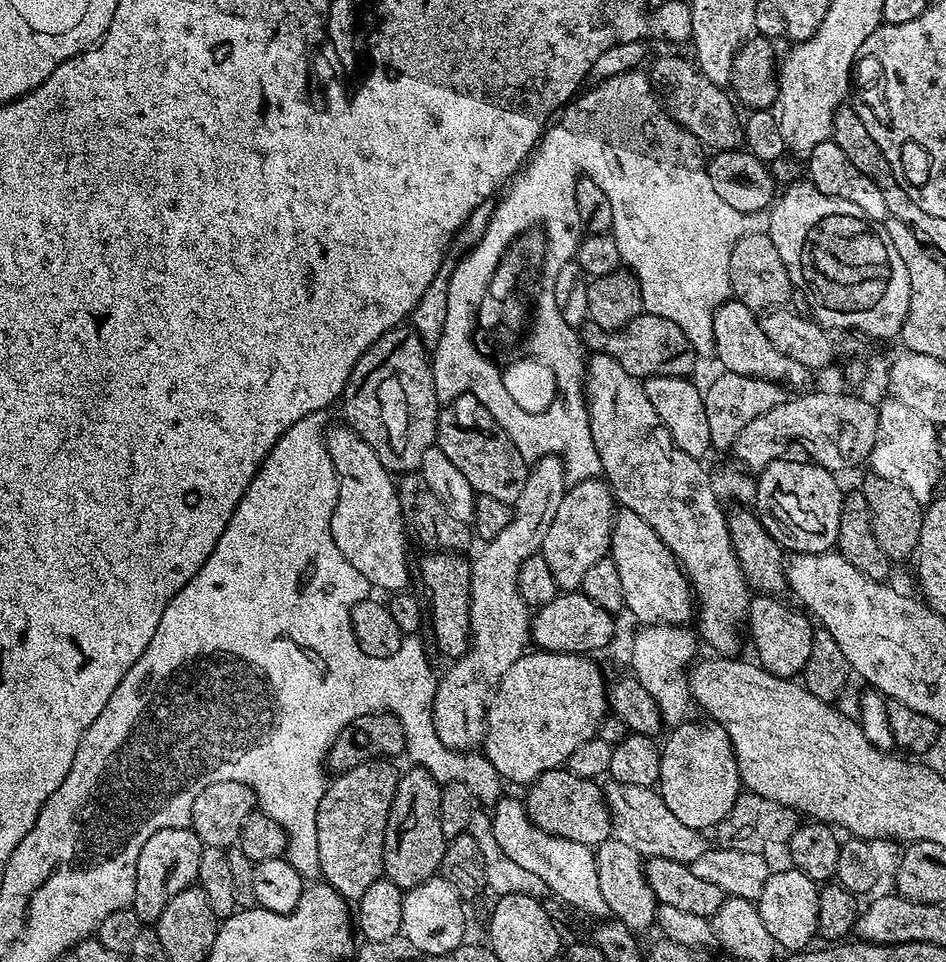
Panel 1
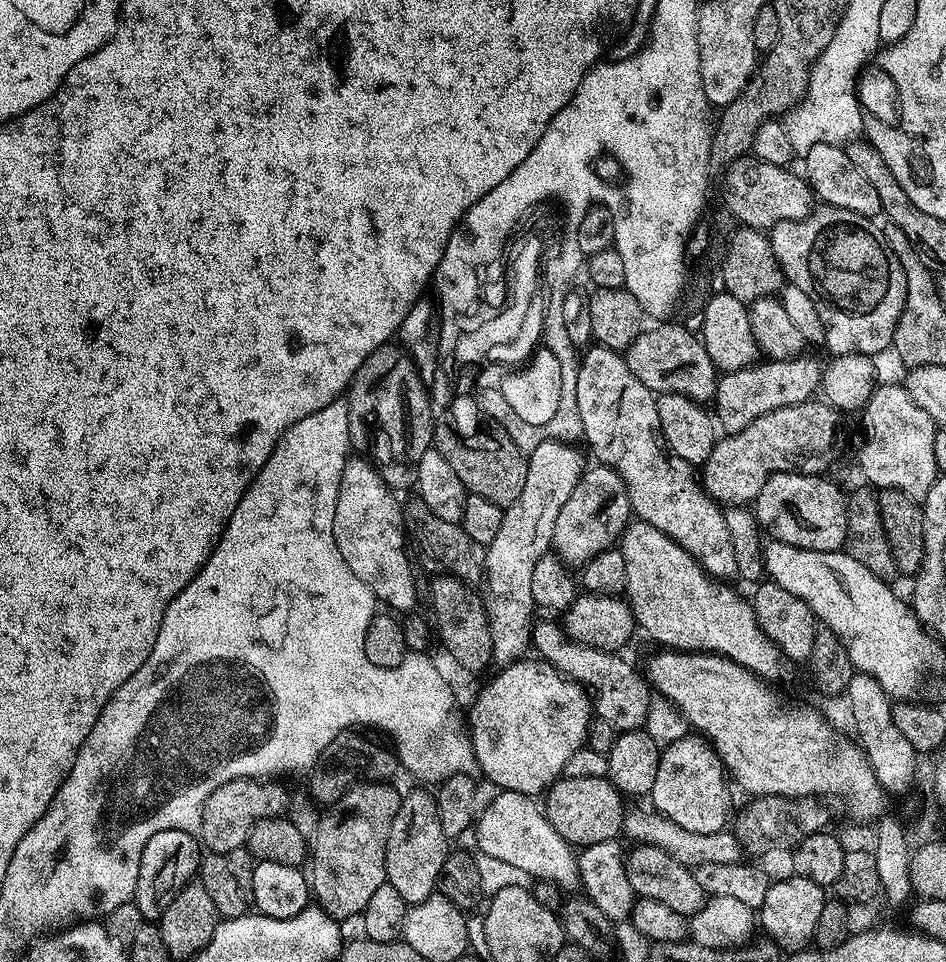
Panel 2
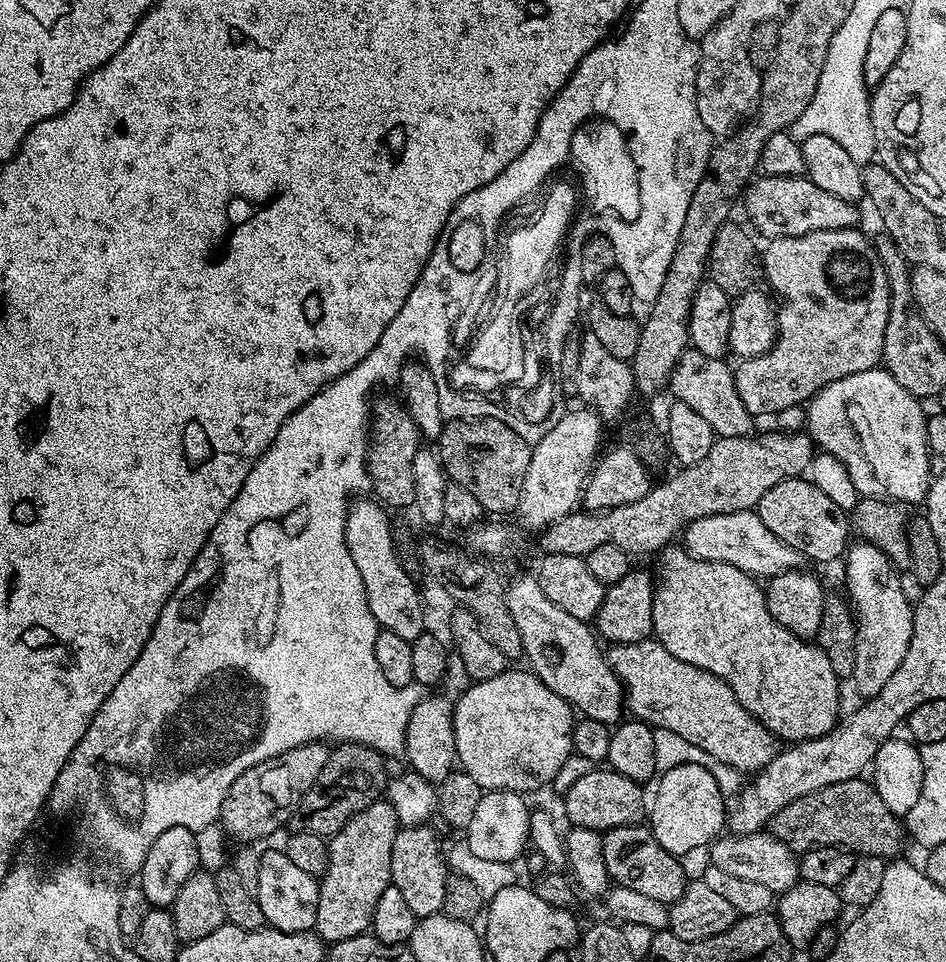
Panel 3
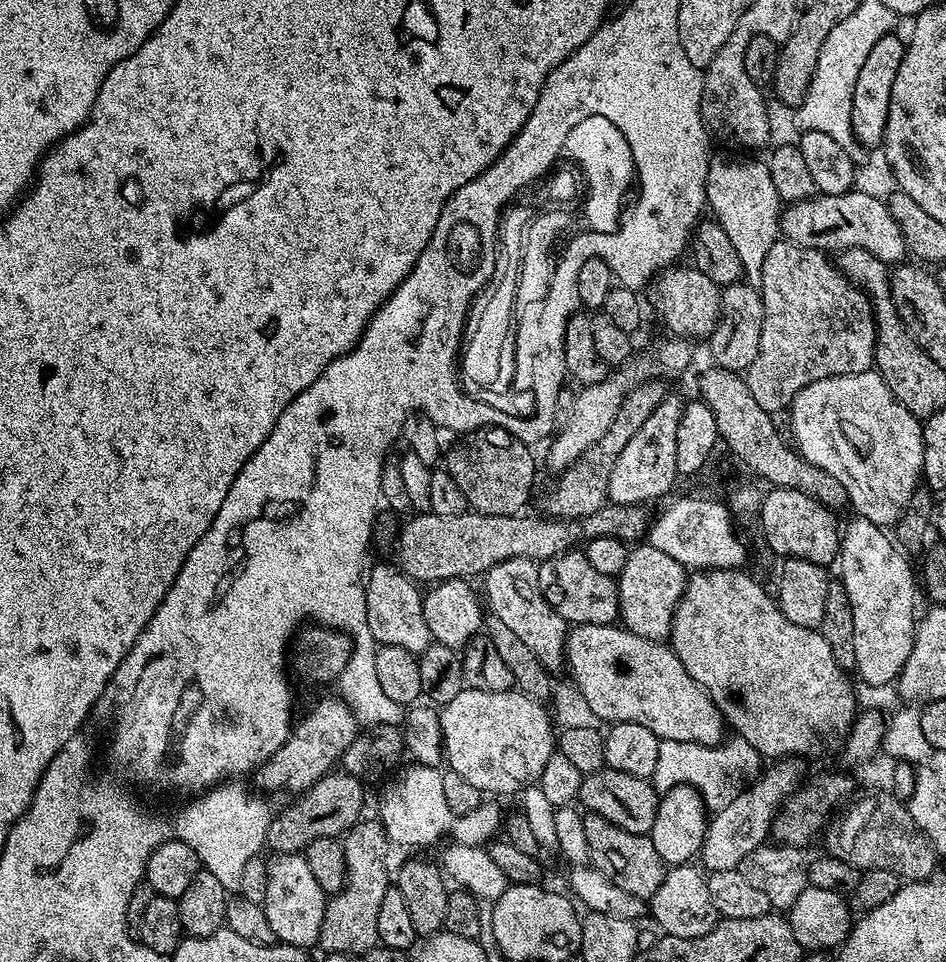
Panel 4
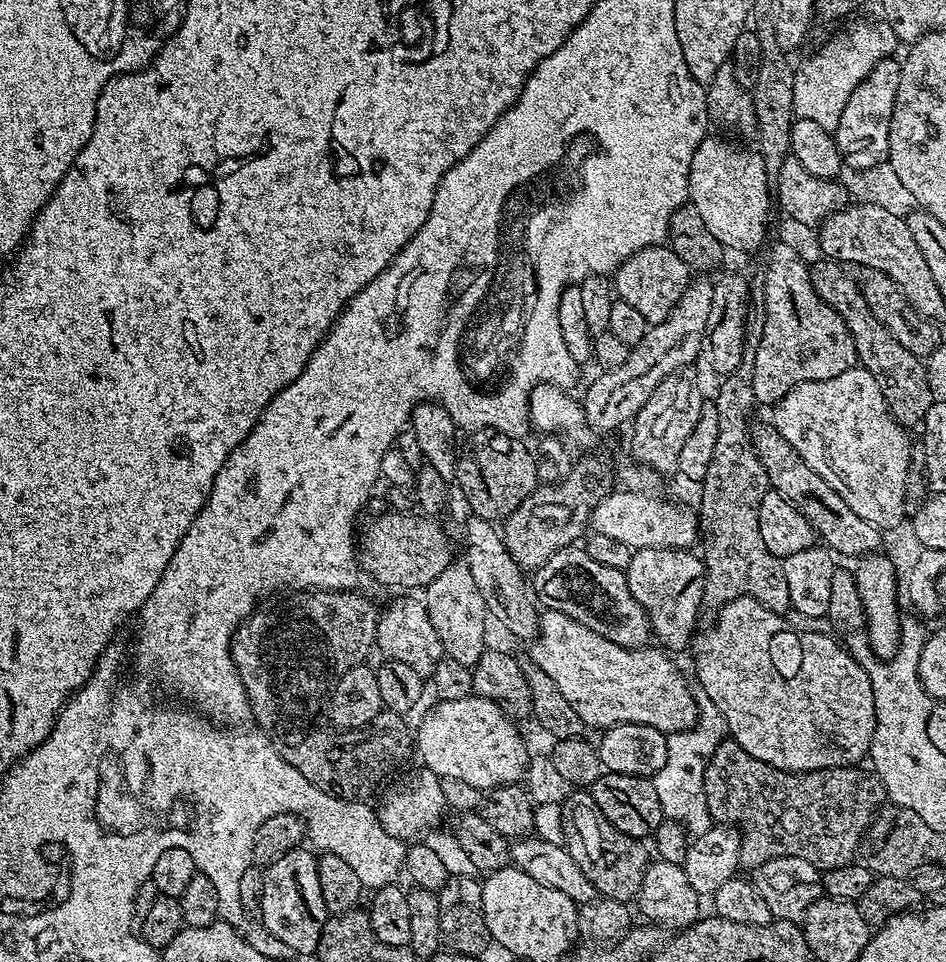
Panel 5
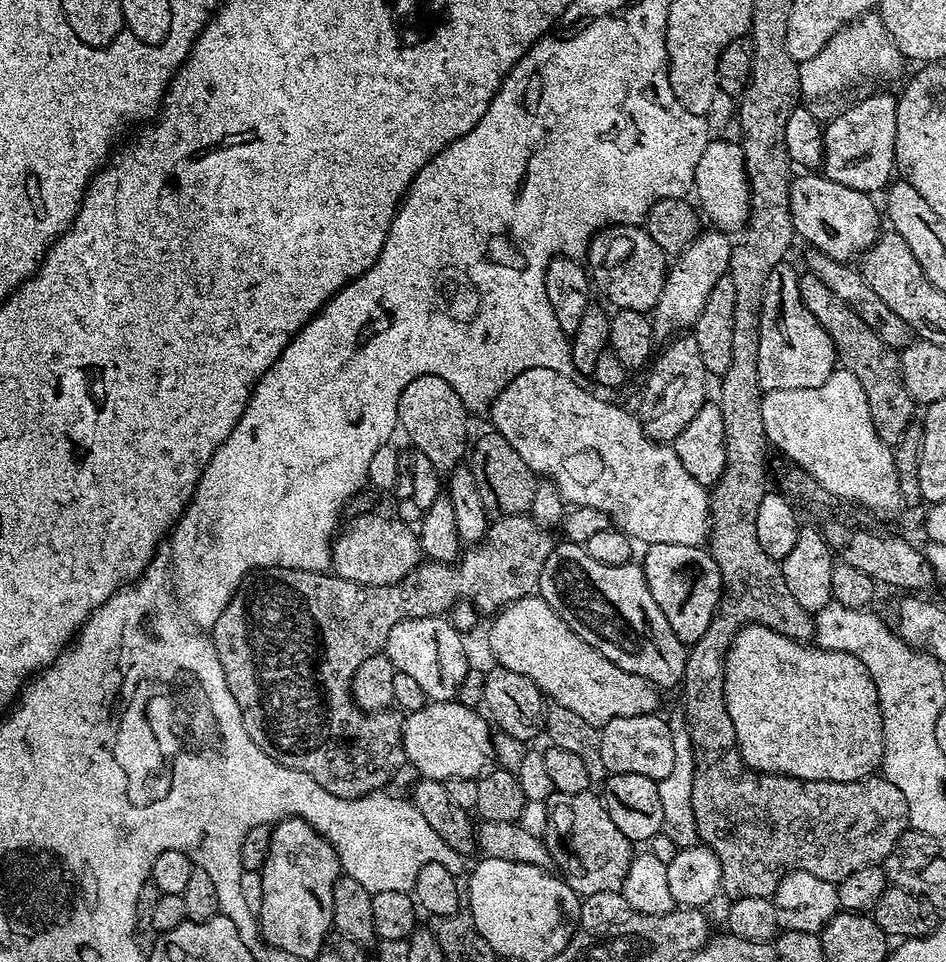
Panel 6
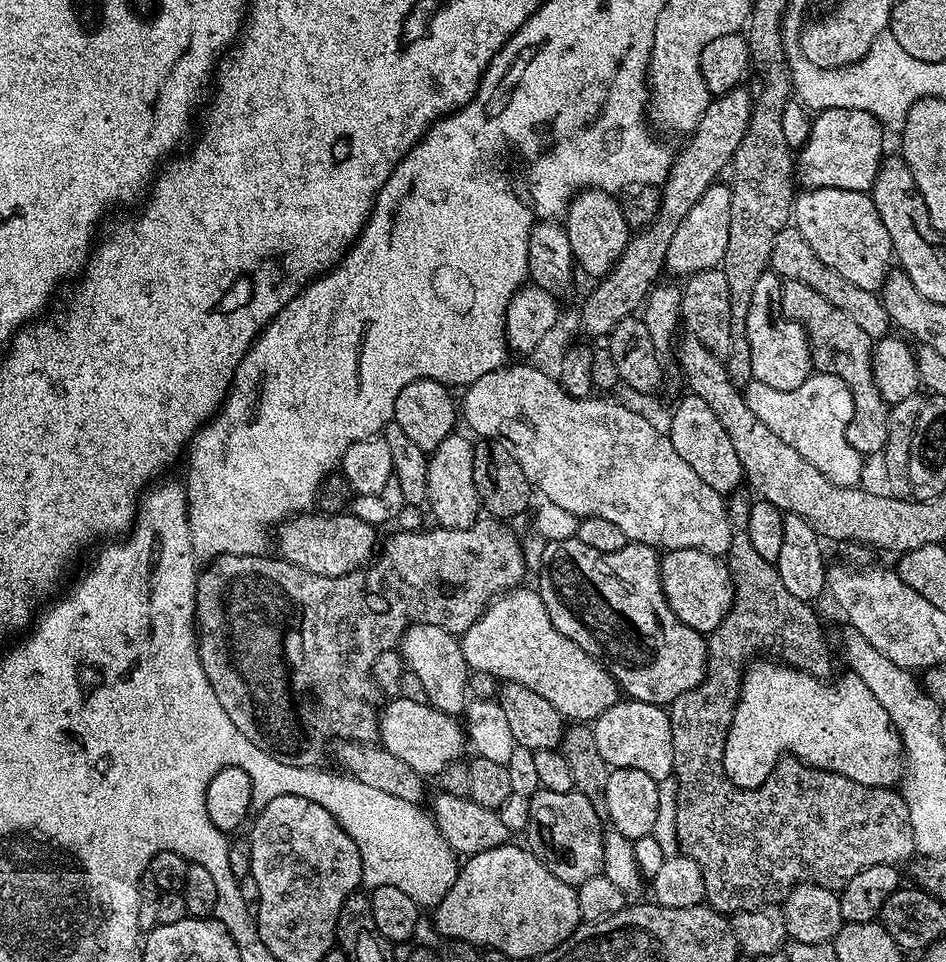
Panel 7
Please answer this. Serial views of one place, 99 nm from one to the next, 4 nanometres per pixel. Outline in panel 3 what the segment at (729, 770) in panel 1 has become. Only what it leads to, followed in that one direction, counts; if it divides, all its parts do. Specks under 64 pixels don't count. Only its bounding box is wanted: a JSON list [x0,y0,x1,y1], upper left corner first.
[648,763,728,857]

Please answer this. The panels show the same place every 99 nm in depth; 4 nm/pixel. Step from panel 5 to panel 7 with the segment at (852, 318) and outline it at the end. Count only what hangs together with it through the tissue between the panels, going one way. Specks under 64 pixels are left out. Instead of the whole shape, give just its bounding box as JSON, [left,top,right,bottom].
[780,280,889,458]

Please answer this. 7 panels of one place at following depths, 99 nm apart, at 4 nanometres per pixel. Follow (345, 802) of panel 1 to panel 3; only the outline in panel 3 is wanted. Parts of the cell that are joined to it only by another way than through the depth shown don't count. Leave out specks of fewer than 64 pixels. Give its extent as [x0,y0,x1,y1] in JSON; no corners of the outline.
[314,798,401,945]

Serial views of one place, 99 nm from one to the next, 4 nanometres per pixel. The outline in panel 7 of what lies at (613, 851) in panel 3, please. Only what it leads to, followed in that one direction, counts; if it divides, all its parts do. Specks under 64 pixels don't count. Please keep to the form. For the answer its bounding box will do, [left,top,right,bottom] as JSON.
[527,790,605,886]

